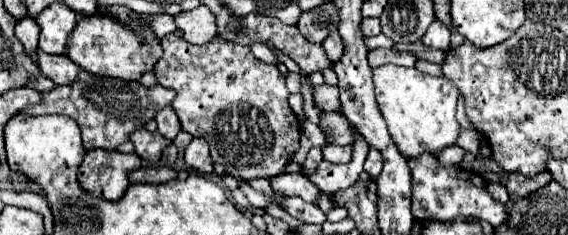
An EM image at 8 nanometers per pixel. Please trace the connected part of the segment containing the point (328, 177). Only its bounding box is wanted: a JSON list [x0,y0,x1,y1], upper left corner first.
[309,126,369,194]

